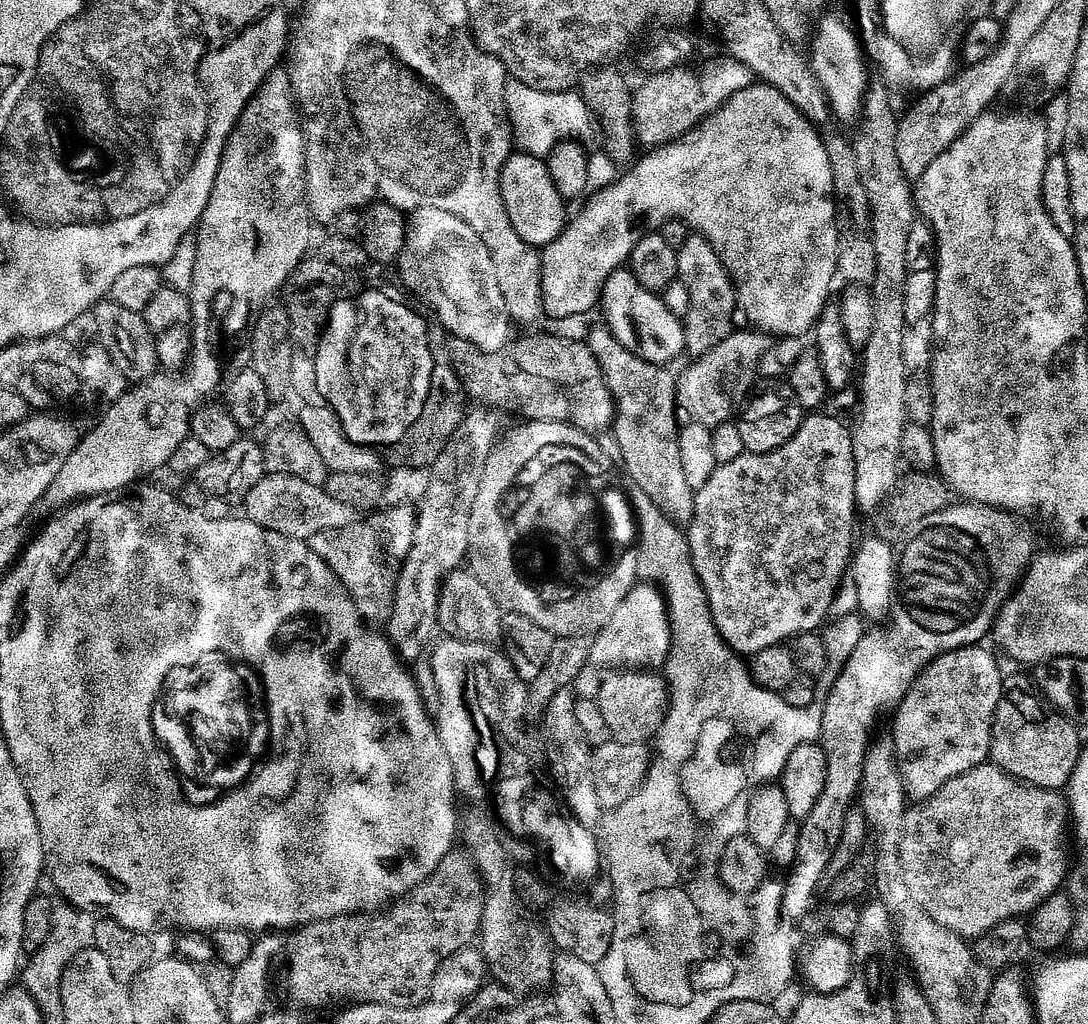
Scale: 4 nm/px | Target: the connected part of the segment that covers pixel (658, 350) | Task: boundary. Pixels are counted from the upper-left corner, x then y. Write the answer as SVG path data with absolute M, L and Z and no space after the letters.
M617 270L604 282L602 308L604 320L612 331L611 339L625 350L655 366L668 364L686 352L684 325L681 317L670 314L663 299L657 293L648 292L634 278L630 270Z

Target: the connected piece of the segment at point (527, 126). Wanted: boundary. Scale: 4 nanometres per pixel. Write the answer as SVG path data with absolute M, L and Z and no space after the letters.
M512 86L508 92L508 112L512 115L511 131L514 140L524 152L532 148L529 156L547 157L561 147L571 136L588 128L590 113L579 91L538 92L533 88Z

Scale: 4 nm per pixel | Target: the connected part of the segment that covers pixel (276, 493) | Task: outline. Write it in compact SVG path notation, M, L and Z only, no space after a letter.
M265 474L243 497L242 505L247 519L258 526L270 530L274 534L282 534L287 540L311 542L318 534L350 528L354 523L351 508L342 506L342 502L334 502L330 494L326 494L318 483L311 484L297 474Z

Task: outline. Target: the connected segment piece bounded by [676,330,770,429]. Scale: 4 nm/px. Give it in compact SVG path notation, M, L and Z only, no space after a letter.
M740 330L733 331L731 336L728 336L722 342L718 342L718 346L714 346L714 350L710 350L705 354L705 356L699 357L695 362L692 362L692 365L689 366L688 369L685 370L684 373L680 376L680 385L676 388L676 396L680 399L680 404L685 408L686 411L689 412L691 419L695 421L697 424L701 424L702 426L706 426L707 428L714 429L720 424L727 424L729 421L733 419L734 413L738 408L738 400L736 404L736 383L739 382L740 379L743 378L744 375L747 374L748 371L759 369L760 359L762 358L762 354L766 354L766 350L768 349L768 345L770 343L769 337L765 335L765 333L759 330L747 330L748 332L740 332Z

